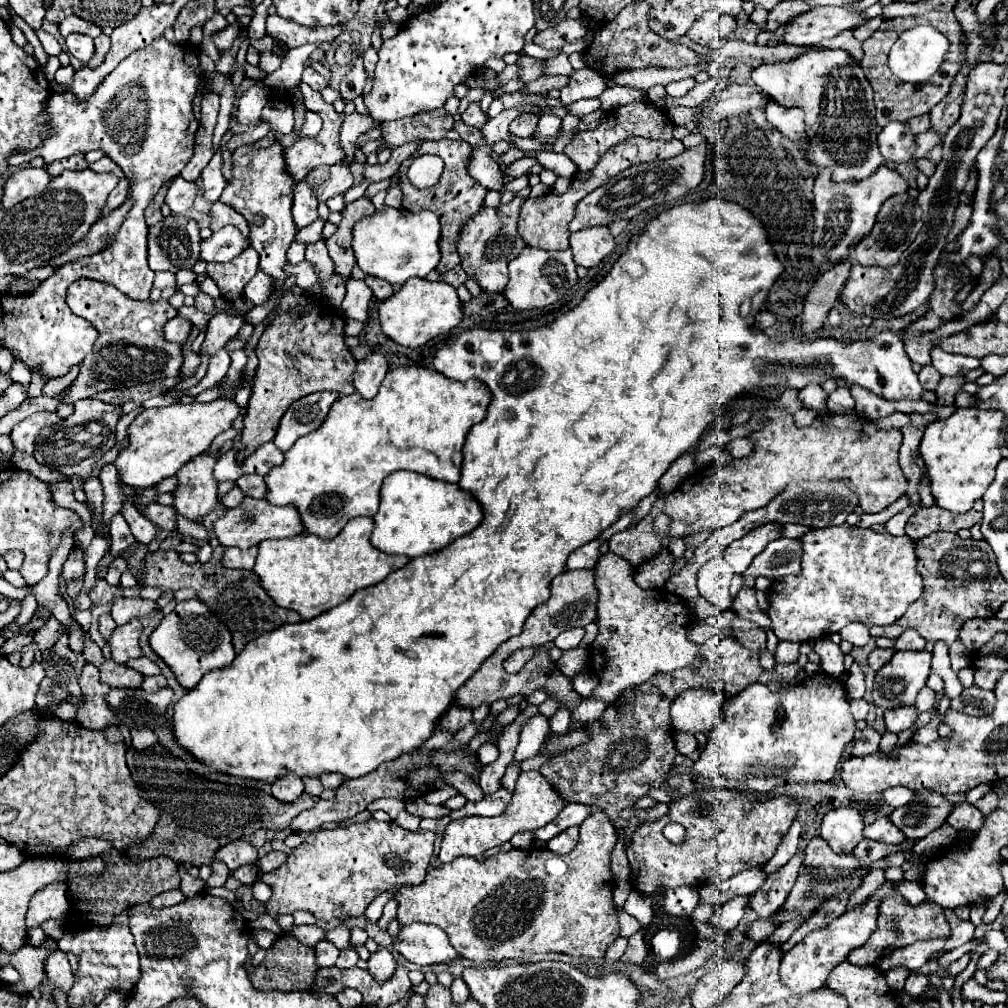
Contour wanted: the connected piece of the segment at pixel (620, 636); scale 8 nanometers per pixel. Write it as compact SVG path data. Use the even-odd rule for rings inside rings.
M607 552L595 564L597 600L597 638L591 644L591 670L599 678L593 698L611 704L623 690L643 684L657 672L671 672L689 665L698 652L697 644L687 638L691 610L685 602L665 588L643 590L635 584L631 564ZM599 654L601 658L595 658Z

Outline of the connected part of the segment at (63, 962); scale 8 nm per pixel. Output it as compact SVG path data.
M55 950L49 954L47 962L45 962L45 974L47 974L47 988L49 988L49 996L53 998L53 990L59 988L65 994L69 994L71 984L75 982L67 954L61 950Z

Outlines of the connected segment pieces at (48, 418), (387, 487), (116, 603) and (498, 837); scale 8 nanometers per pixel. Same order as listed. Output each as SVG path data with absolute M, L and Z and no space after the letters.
M37 412L37 414L29 416L27 420L23 420L21 424L17 424L17 426L13 428L11 440L13 440L15 448L33 454L35 438L37 438L39 430L45 428L45 426L53 426L53 424L57 424L57 422L61 422L61 418L59 418L55 412Z
M399 470L387 476L379 498L381 502L373 518L375 526L369 540L385 554L401 554L407 558L435 554L447 548L455 538L469 534L483 520L483 510L469 492L463 492L457 484L431 480L417 472Z
M117 596L111 602L111 616L117 624L127 624L131 618L139 618L151 614L157 608L157 602L143 600L143 598L125 598Z
M523 772L517 780L517 788L513 792L513 800L507 806L507 812L503 816L493 816L493 818L483 818L483 816L469 816L461 820L453 820L445 826L443 830L443 840L441 840L441 850L437 860L441 864L453 862L459 856L477 856L489 848L501 846L509 842L515 834L519 832L533 832L553 818L565 808L565 800L561 794L541 776L541 772Z

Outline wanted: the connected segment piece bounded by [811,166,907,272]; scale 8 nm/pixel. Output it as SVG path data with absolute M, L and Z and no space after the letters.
M881 166L873 176L861 182L833 182L831 172L821 168L813 188L813 272L825 272L843 262L849 256L849 248L871 232L881 204L897 192L907 192L907 182L899 172L893 172L887 166Z

